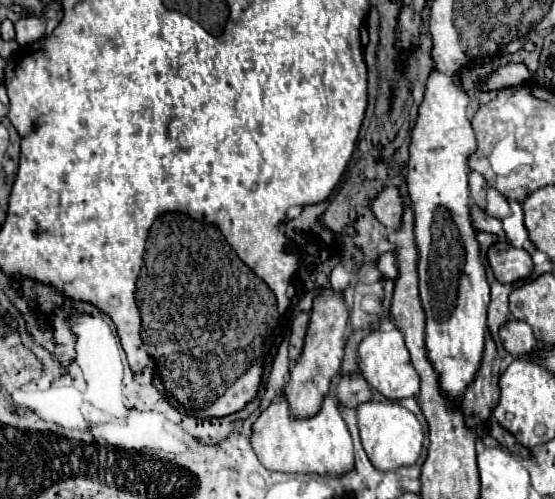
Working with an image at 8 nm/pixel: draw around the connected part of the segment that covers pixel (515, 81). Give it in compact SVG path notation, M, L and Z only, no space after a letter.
M507 64L499 72L485 78L485 90L497 90L497 88L511 88L511 86L523 86L531 82L531 72L525 64Z

